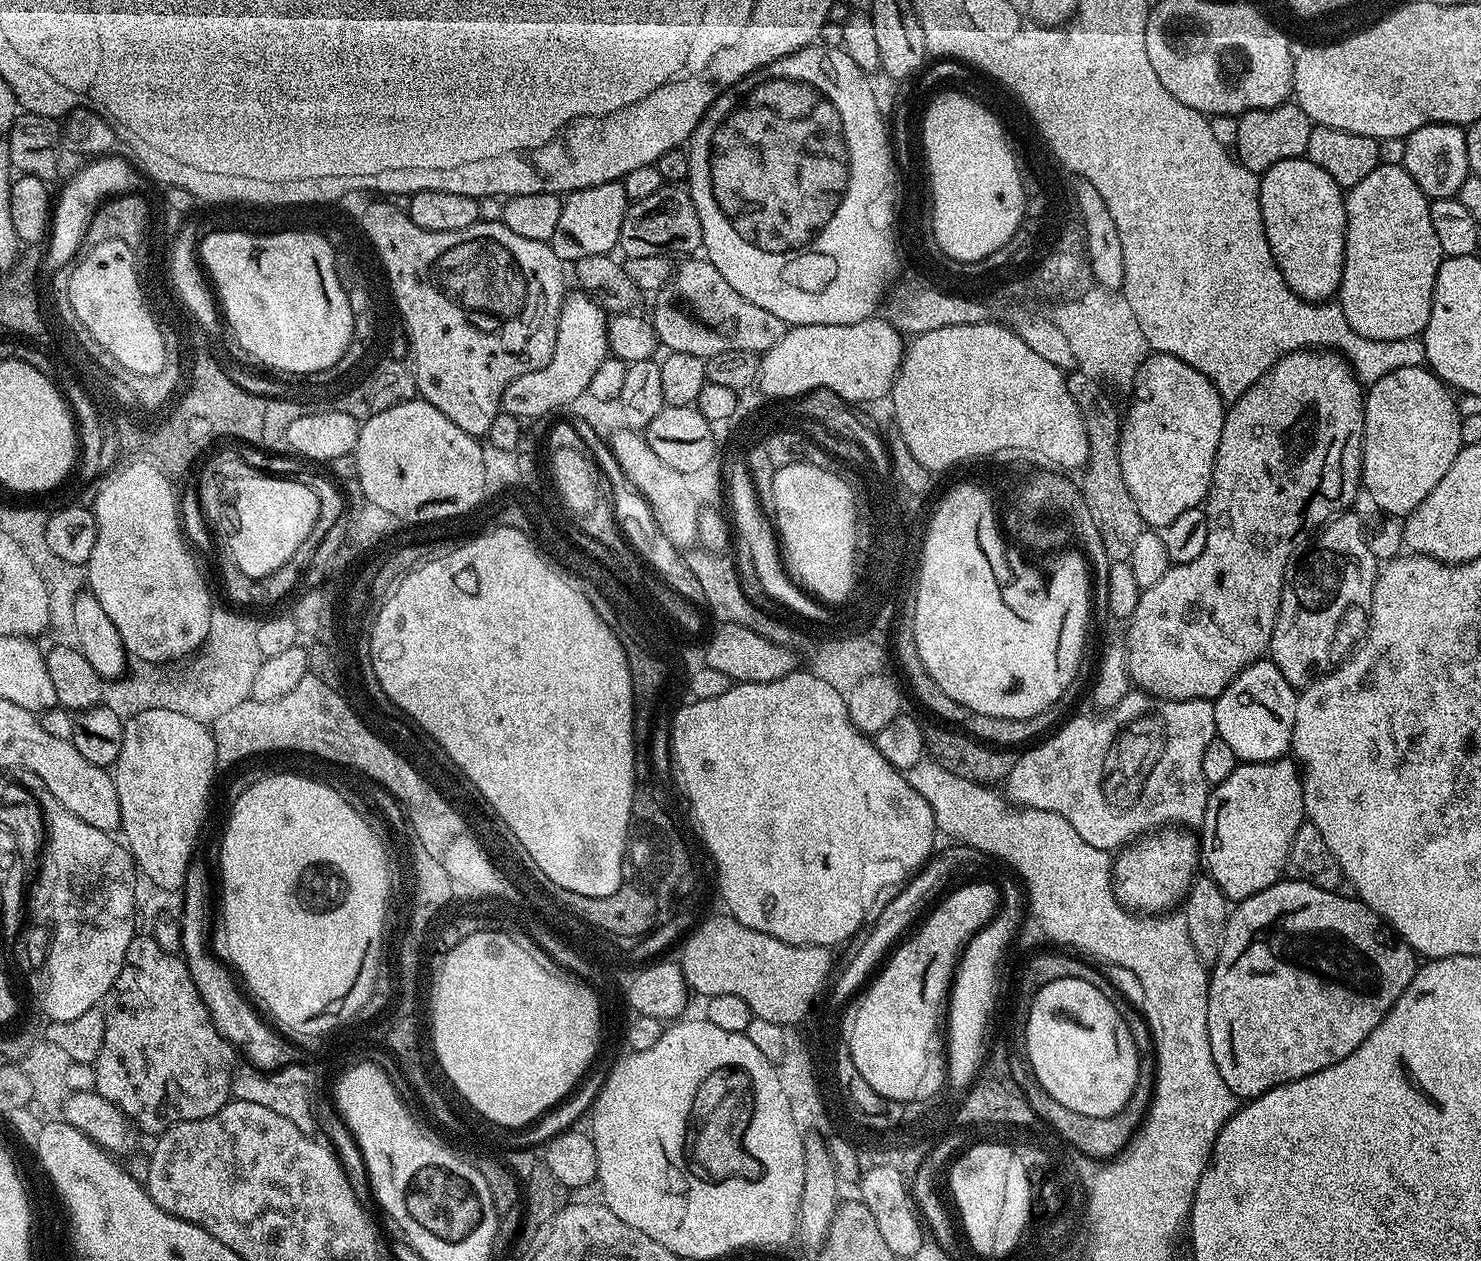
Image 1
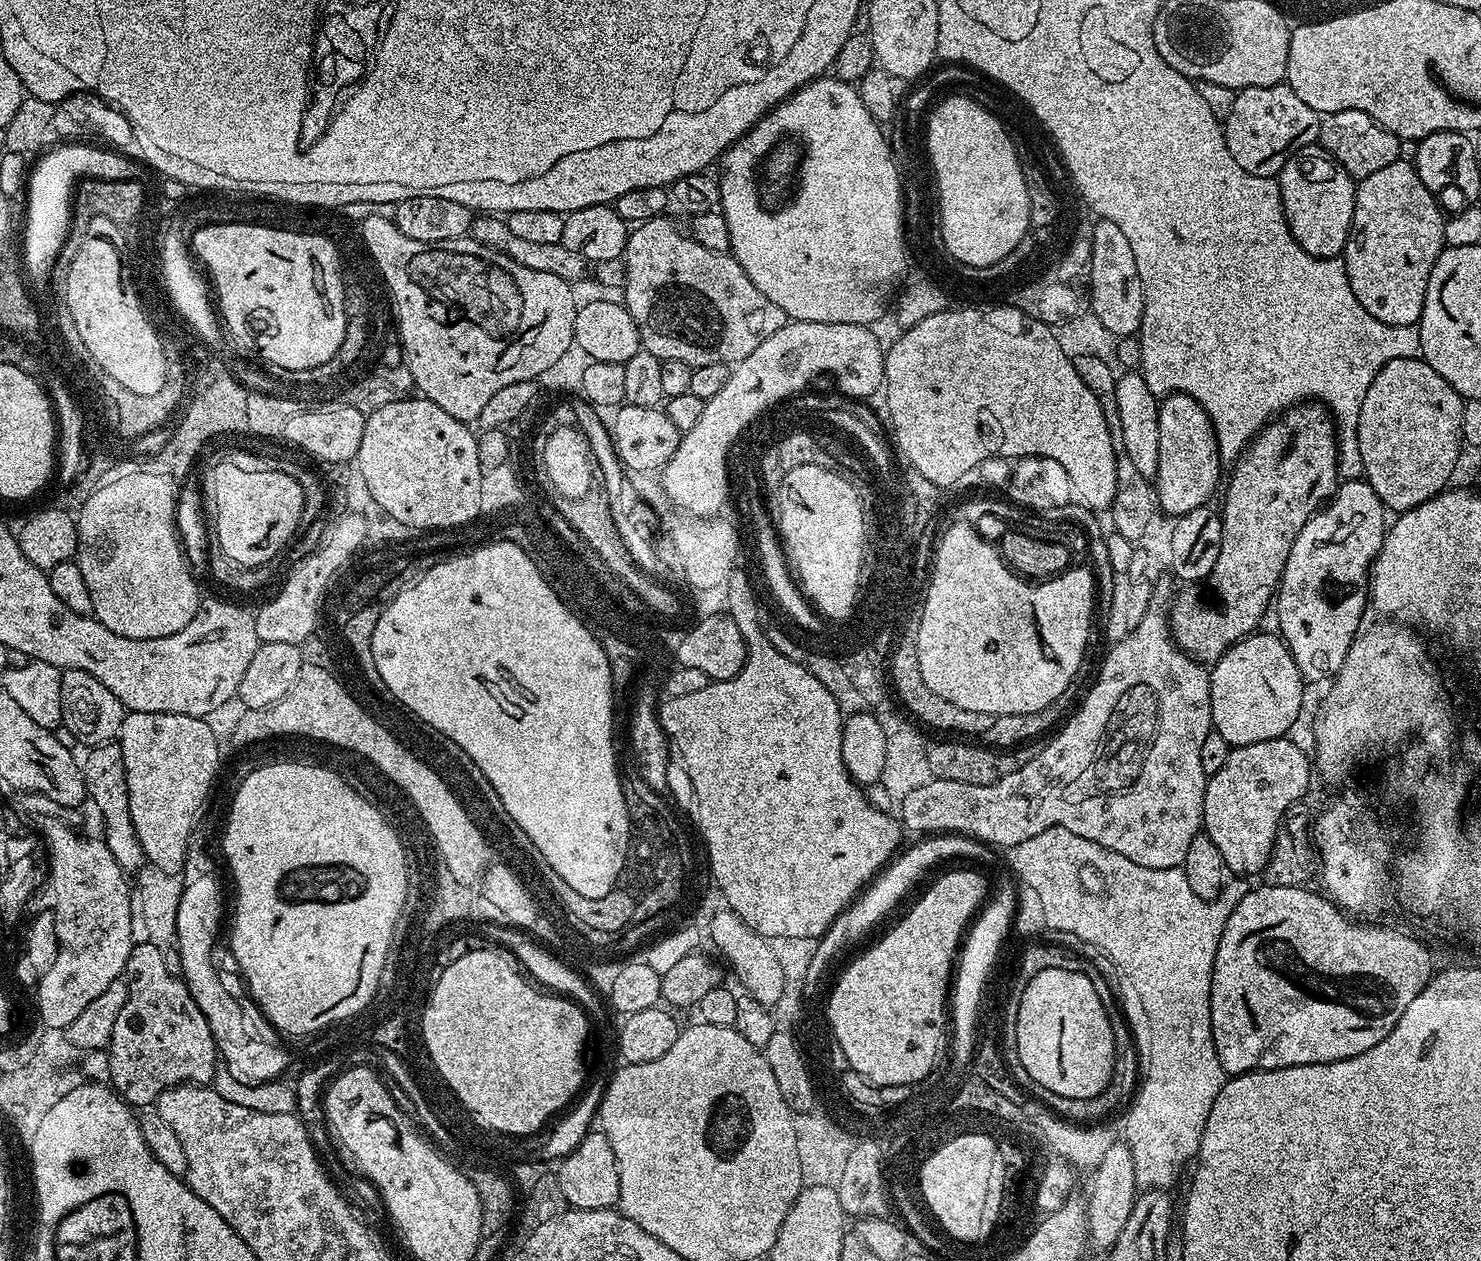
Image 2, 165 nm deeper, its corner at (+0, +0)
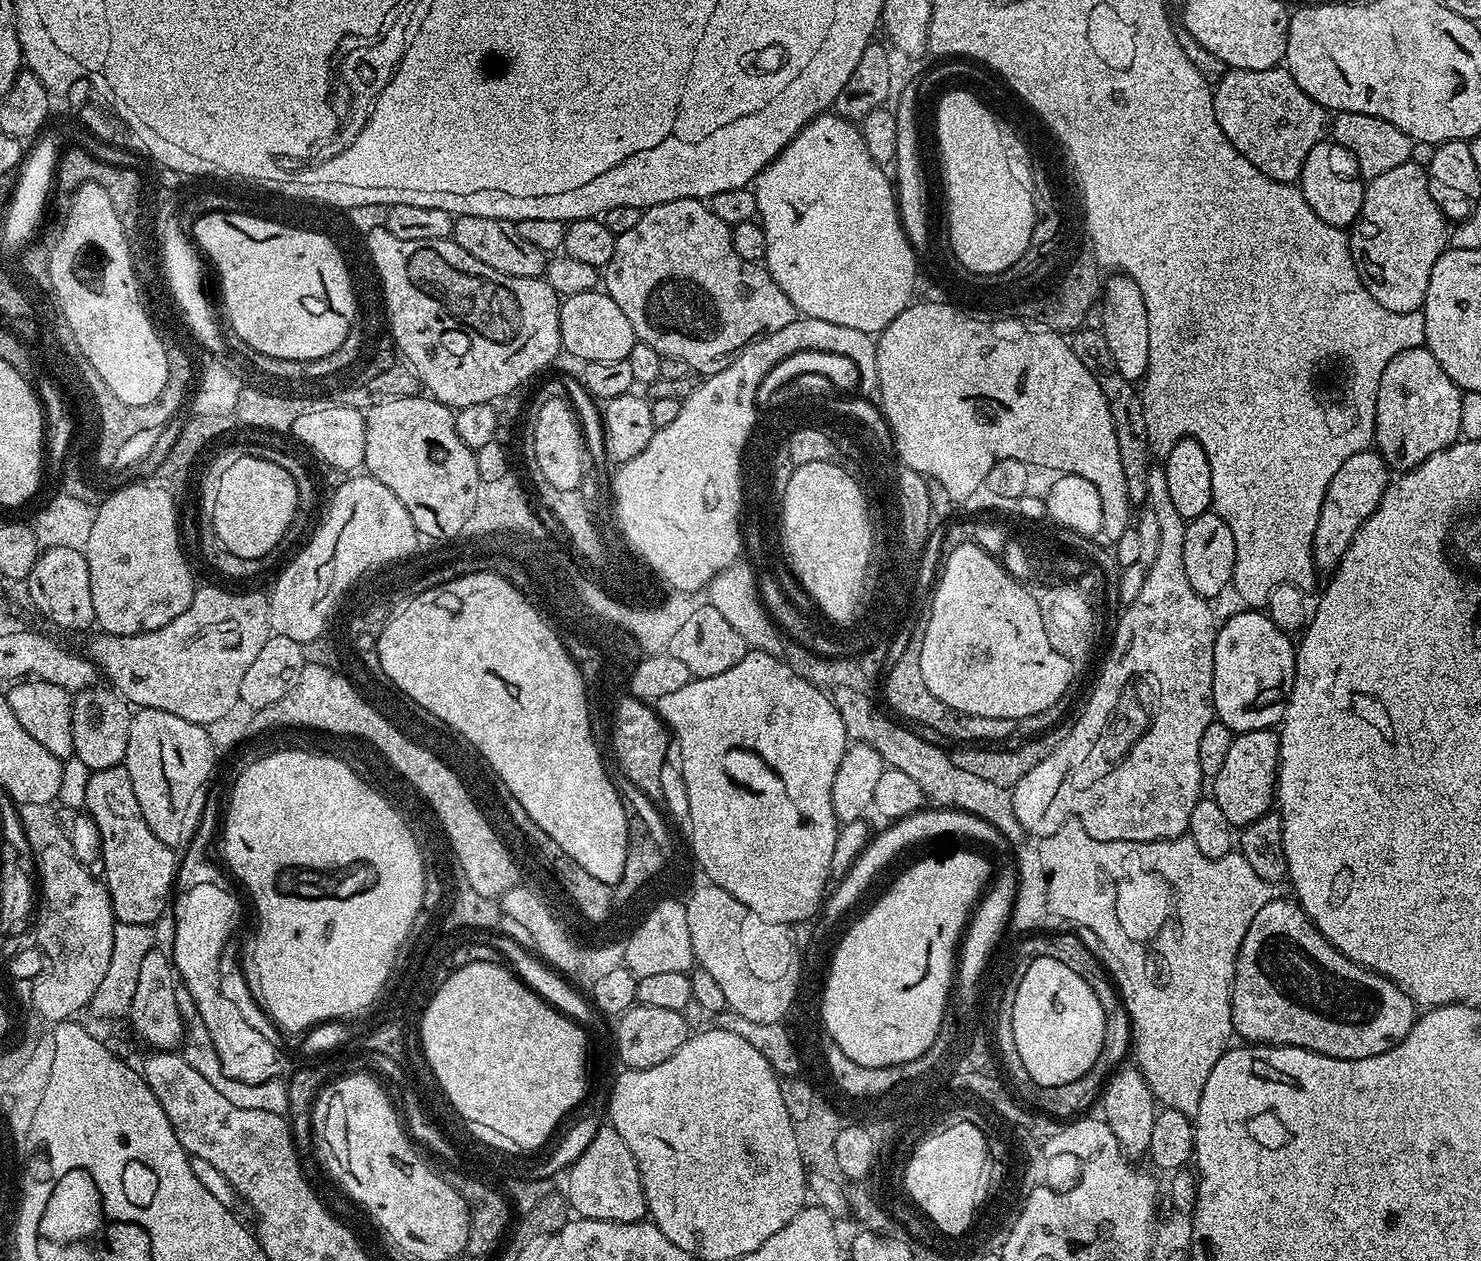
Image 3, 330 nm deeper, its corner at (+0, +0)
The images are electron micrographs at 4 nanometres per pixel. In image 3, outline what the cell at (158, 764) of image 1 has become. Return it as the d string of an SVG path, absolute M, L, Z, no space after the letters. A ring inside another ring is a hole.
M142 708L132 713L130 742L126 742L126 754L122 767L130 774L138 806L146 818L146 826L166 846L183 849L206 814L204 803L208 800L208 779L218 760L210 746L207 727L186 722L178 714L166 710Z

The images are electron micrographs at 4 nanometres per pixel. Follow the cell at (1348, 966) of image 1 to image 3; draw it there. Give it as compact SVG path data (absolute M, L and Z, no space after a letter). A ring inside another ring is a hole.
M1274 898L1254 914L1254 922L1250 922L1246 938L1240 947L1238 962L1236 963L1236 973L1232 983L1232 1030L1241 1041L1248 1044L1271 1044L1282 1048L1304 1048L1308 1052L1317 1052L1330 1058L1339 1060L1357 1060L1358 1058L1370 1058L1390 1050L1396 1044L1403 1042L1410 1034L1410 1030L1415 1026L1418 1019L1418 1005L1400 989L1399 984L1388 980L1385 976L1379 976L1377 972L1371 972L1369 968L1364 968L1361 964L1355 964L1350 958L1346 958L1332 945L1326 937L1314 926L1314 922L1296 903L1295 899L1280 900Z

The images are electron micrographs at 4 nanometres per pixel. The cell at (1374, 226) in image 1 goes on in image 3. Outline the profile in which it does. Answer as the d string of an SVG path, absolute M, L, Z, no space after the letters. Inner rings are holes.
M1411 162L1367 181L1360 217L1350 229L1348 248L1366 290L1386 310L1421 311L1434 262L1449 247L1450 228L1444 225L1431 187L1426 168Z

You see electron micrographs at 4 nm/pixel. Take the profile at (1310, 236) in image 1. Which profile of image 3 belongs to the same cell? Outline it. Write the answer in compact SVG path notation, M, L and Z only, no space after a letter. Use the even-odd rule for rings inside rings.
M1321 142L1306 154L1306 162L1302 166L1302 174L1298 181L1300 193L1306 198L1306 202L1322 222L1330 222L1330 226L1348 230L1360 217L1362 202L1364 201L1365 181L1359 175L1354 174L1349 163L1350 157L1347 150L1335 142Z

